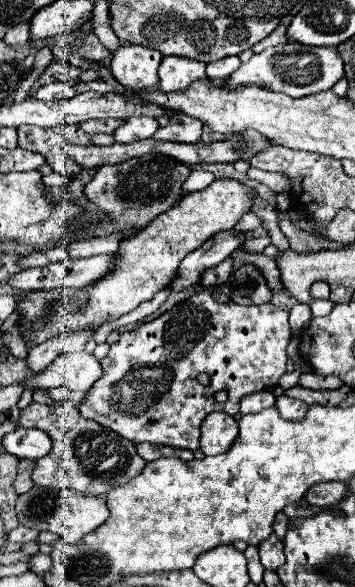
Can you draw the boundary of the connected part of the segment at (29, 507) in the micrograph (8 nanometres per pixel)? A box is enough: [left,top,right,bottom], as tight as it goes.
[17,486,109,546]

